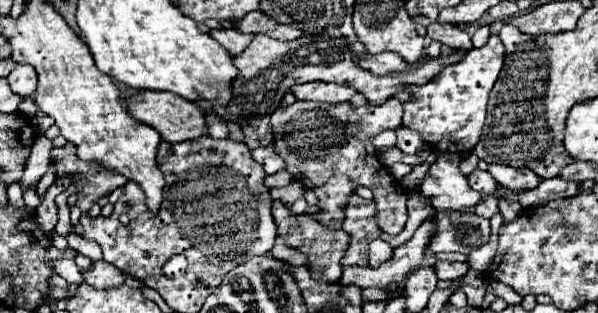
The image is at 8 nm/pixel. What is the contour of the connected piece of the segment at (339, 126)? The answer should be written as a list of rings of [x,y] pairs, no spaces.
[[[392,98],[388,102],[384,102],[382,106],[362,106],[352,110],[352,106],[348,102],[342,104],[324,104],[324,102],[294,102],[288,108],[278,108],[272,114],[272,130],[274,130],[274,146],[276,152],[286,160],[286,170],[306,188],[314,190],[314,194],[318,196],[318,214],[322,218],[316,218],[320,224],[324,224],[326,228],[342,228],[340,216],[344,214],[342,210],[346,208],[346,200],[348,196],[354,194],[354,190],[358,186],[366,186],[374,192],[374,200],[384,202],[388,196],[394,194],[392,188],[400,186],[394,184],[394,180],[390,178],[388,172],[384,172],[382,164],[378,162],[378,154],[372,146],[374,136],[378,136],[382,130],[386,128],[398,128],[402,126],[402,102]]]

